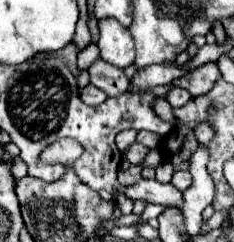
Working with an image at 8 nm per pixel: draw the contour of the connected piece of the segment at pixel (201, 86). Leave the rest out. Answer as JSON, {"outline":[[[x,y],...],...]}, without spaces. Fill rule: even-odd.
{"outline":[[[204,64],[200,68],[194,68],[188,76],[184,76],[172,84],[186,88],[193,97],[208,94],[214,86],[214,64]]]}

